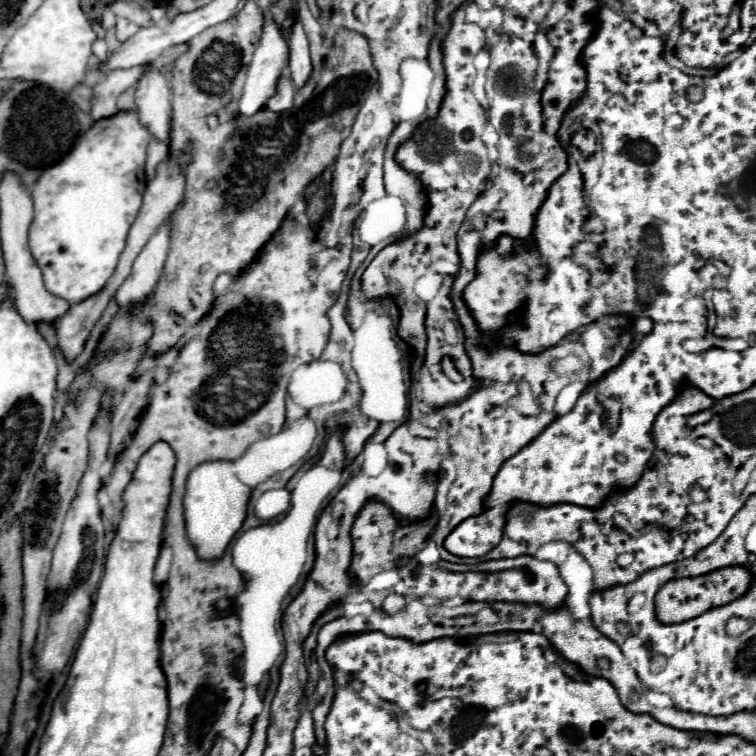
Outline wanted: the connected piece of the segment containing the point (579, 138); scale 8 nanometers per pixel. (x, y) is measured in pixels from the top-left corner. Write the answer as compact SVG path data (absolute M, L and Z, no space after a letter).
M576 131L574 137L572 137L572 145L578 147L584 155L592 155L594 147L598 145L598 139L596 139L596 135L590 133L590 131Z

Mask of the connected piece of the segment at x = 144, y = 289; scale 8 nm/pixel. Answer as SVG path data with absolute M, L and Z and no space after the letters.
M170 221L162 223L156 233L148 239L144 249L134 261L130 277L124 281L124 285L116 293L116 301L120 307L126 307L134 301L146 299L152 291L154 285L160 279L166 255L170 247Z

